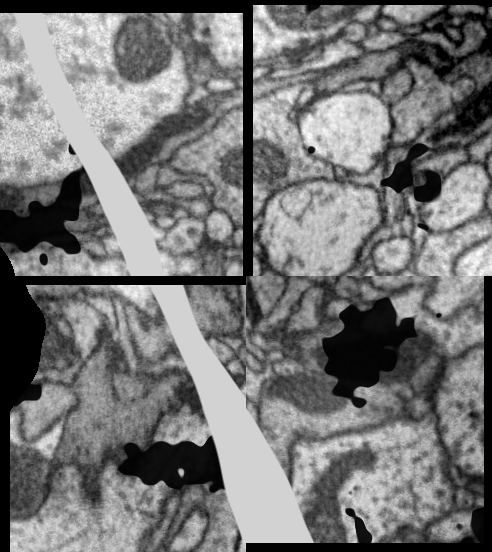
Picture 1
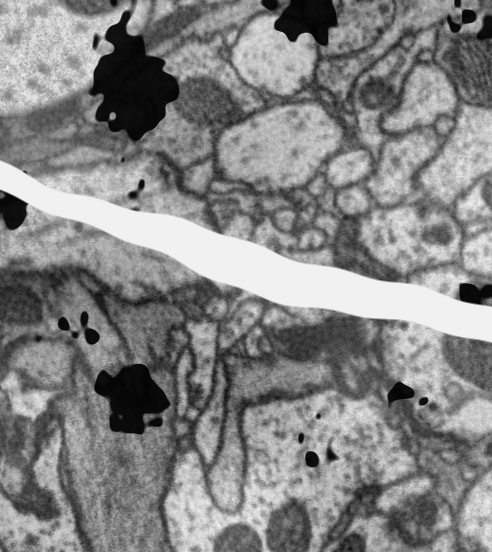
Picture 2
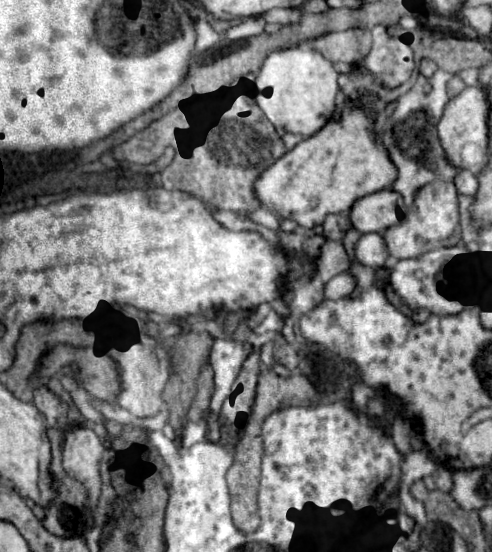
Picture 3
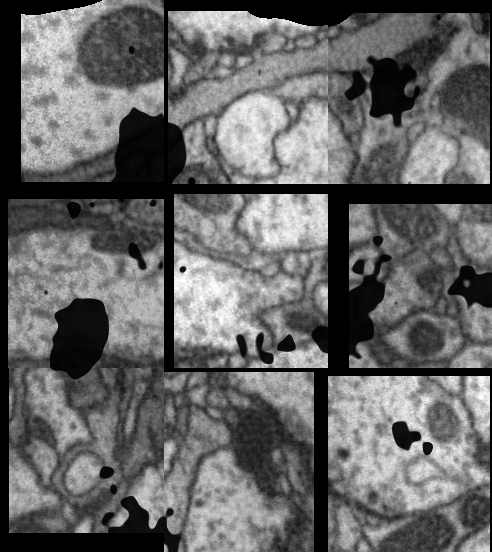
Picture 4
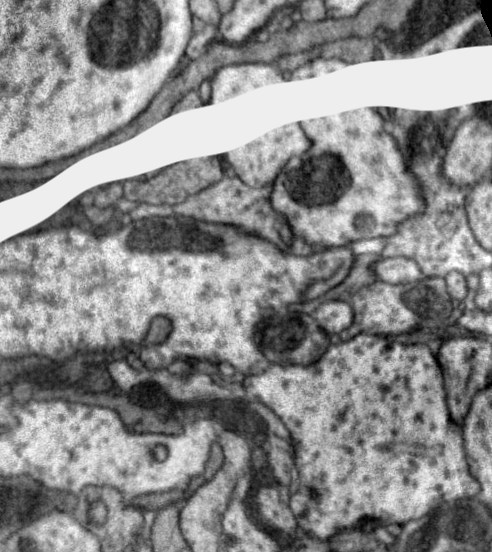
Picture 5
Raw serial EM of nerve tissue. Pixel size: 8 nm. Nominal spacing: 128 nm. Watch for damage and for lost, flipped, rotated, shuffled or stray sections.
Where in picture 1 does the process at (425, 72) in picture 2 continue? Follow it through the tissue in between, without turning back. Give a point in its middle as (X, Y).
(461, 196)

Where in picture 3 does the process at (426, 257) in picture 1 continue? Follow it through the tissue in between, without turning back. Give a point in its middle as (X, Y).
(434, 217)

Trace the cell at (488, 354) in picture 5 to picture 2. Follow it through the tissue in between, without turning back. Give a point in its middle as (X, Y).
(487, 254)

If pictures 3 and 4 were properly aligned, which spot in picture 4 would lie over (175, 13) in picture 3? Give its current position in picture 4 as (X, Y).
(152, 40)

